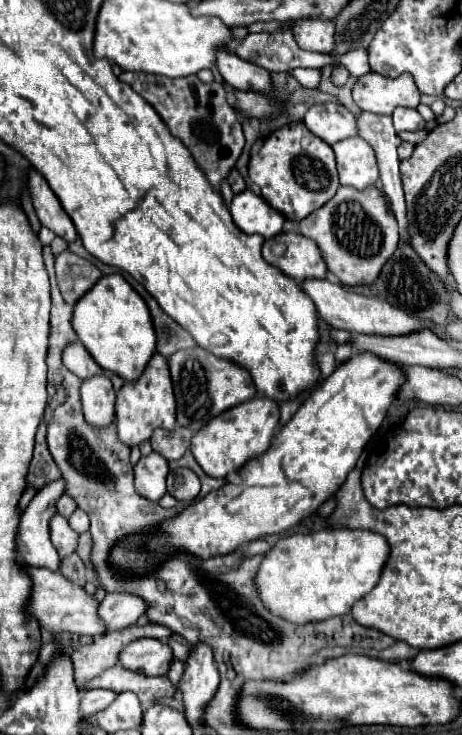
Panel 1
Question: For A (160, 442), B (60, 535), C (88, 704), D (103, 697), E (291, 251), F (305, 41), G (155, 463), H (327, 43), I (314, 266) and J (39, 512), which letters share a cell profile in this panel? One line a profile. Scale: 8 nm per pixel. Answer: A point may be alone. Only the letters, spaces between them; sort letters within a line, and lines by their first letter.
A
B
C D
E I
F H
G
J

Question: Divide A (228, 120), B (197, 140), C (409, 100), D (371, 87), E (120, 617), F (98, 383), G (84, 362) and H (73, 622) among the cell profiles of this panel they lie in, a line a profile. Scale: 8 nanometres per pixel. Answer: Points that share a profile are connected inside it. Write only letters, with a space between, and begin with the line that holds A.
A B
C D
E
F
G
H

